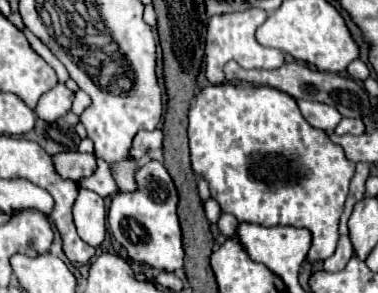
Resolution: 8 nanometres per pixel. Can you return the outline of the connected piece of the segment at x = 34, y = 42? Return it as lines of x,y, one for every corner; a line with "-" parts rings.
27,28
22,29
22,32
25,34
29,44
57,72
57,78
59,78
59,82
61,84
65,84
67,82
67,78
69,78
69,74
67,74
67,70
65,70
65,66
58,60
58,58
37,38
30,30

